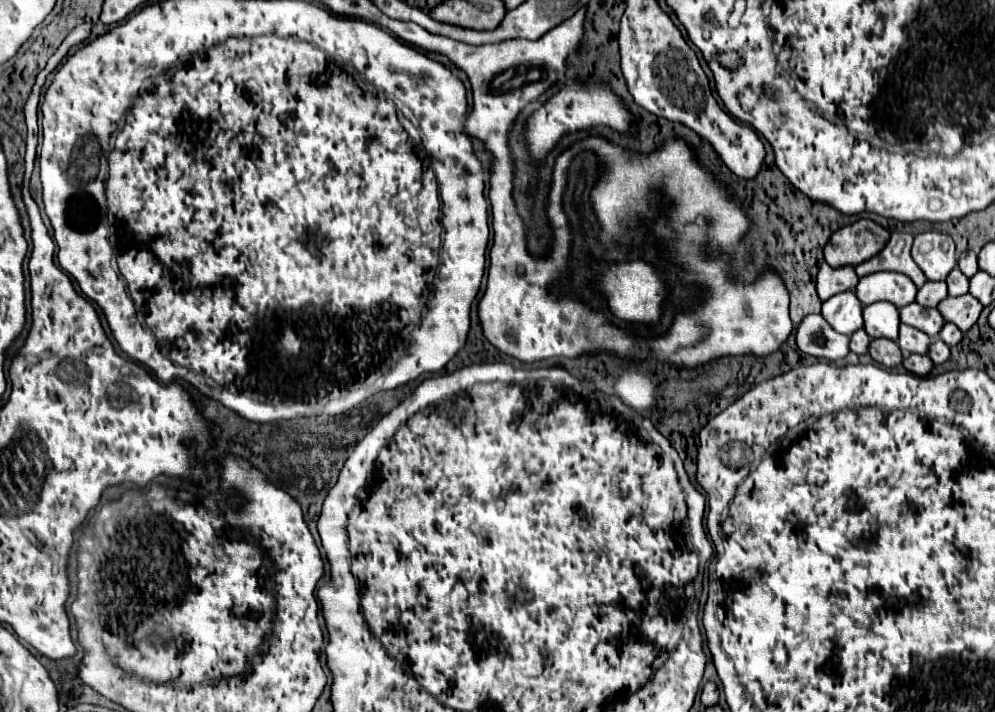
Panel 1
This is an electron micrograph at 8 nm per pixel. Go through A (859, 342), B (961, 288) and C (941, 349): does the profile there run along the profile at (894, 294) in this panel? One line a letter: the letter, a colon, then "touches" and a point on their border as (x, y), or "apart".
A: apart
B: apart
C: apart

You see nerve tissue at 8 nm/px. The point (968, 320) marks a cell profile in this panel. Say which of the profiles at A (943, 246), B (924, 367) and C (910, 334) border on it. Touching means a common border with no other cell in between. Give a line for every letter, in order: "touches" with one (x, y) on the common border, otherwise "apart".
A: apart
B: apart
C: apart

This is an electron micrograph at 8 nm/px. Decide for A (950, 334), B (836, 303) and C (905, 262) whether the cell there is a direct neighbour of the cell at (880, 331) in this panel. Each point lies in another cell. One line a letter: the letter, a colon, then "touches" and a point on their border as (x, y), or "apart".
A: apart
B: touches (862, 317)
C: apart

